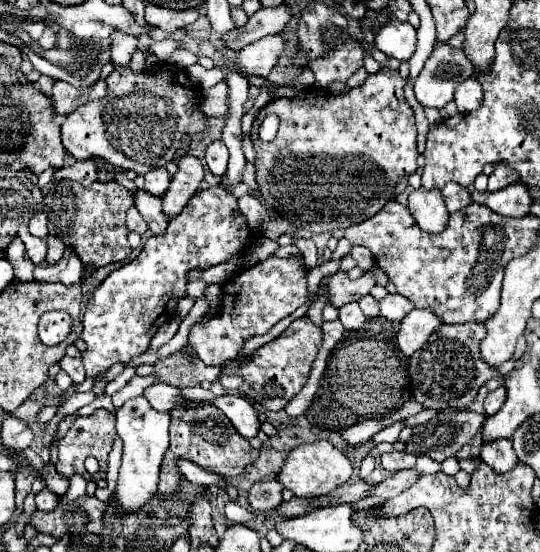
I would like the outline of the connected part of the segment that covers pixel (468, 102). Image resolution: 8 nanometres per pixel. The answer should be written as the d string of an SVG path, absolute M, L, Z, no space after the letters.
M475 77L465 79L455 91L455 103L461 113L475 111L483 101L483 89Z

